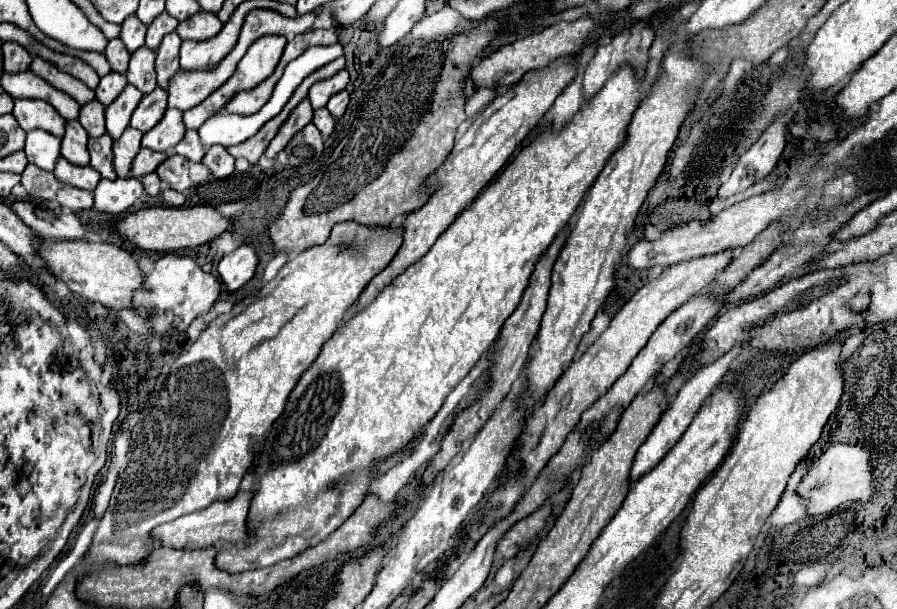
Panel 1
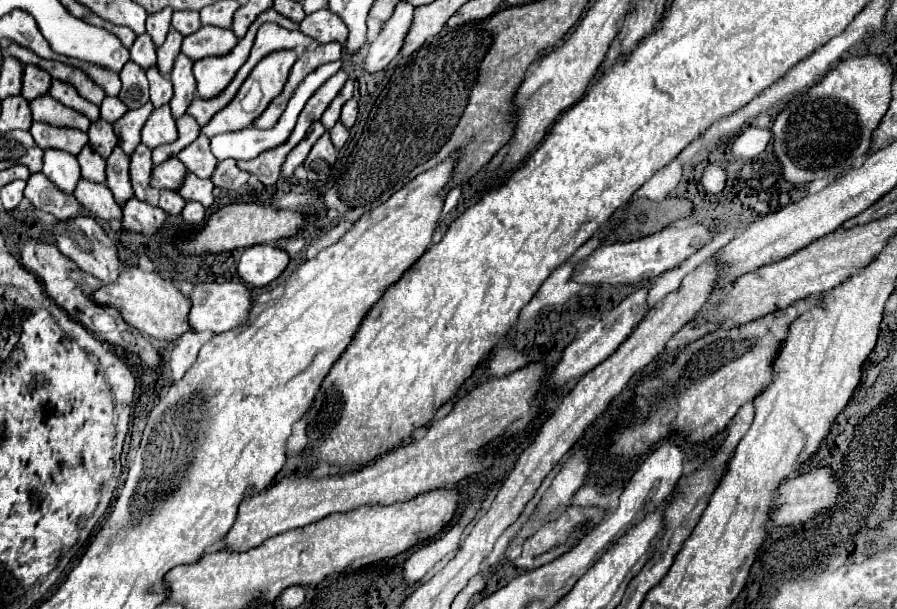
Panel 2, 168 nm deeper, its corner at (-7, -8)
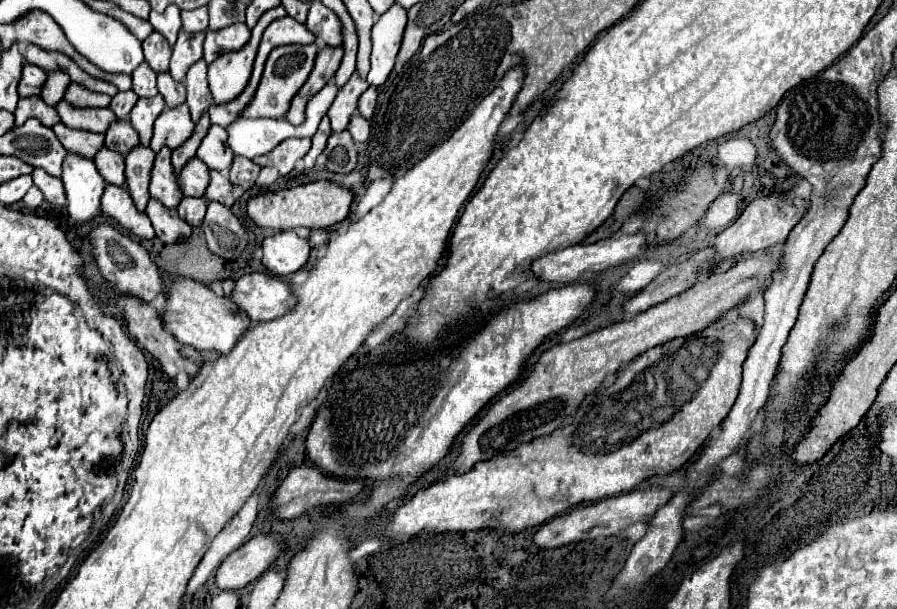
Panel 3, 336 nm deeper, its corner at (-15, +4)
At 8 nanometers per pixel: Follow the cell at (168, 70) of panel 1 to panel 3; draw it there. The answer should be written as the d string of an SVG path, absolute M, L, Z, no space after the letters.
M198 60L190 70L188 70L188 76L186 76L186 88L188 88L188 108L190 108L190 114L192 114L192 120L198 122L200 116L210 108L214 106L214 98L210 94L210 88L208 88L208 80L206 80L206 64L204 60Z

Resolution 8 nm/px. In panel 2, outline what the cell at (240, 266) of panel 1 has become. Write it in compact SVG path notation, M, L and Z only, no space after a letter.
M256 244L244 250L240 262L238 262L238 276L254 286L266 286L274 278L282 274L282 270L288 264L288 254L282 248L268 246L268 244Z

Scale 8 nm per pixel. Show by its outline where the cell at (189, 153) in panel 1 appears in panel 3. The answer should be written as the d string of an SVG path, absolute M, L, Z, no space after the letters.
M210 126L206 138L202 140L200 148L198 148L198 158L210 168L210 170L228 170L232 160L234 160L234 152L228 146L228 132L220 126Z

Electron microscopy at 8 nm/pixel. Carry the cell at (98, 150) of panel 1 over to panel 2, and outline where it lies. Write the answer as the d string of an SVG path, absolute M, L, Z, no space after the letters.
M118 146L106 158L106 184L118 204L124 204L124 200L132 198L132 186L128 180L128 156Z

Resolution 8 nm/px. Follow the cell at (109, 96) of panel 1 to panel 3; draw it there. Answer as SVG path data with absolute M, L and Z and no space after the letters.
M128 90L128 92L118 92L118 94L112 98L112 102L110 102L110 110L116 112L116 116L120 116L120 120L124 120L124 118L130 114L130 110L134 108L136 102L138 102L138 96L136 96L132 90Z

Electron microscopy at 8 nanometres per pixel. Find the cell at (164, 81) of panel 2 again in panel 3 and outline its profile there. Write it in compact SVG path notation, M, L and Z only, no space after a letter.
M168 72L158 76L158 92L166 100L168 108L176 108L186 102L186 86L182 82L176 82Z

